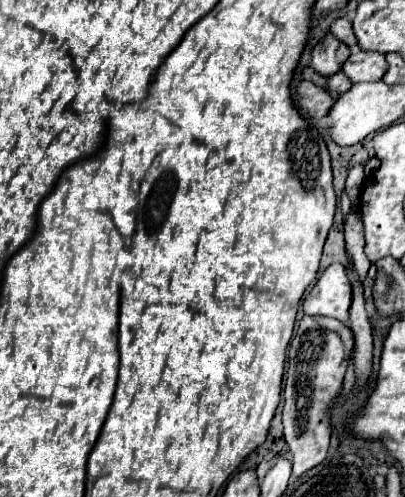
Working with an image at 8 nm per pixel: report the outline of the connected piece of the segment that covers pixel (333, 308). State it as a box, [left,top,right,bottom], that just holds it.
[302,264,352,322]

